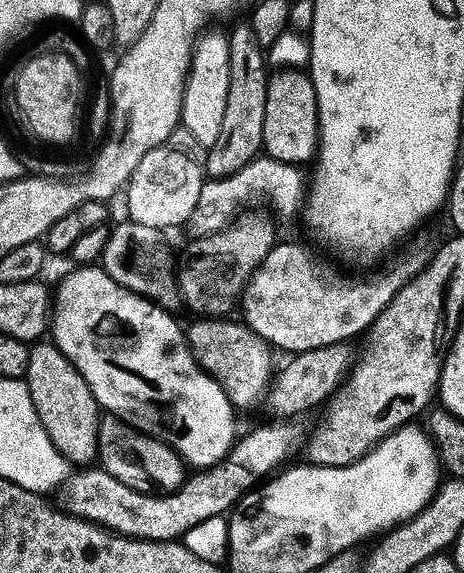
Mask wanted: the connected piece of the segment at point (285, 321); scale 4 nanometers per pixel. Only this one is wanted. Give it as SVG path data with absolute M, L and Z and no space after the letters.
M284 243L275 244L268 256L261 262L259 269L251 278L244 296L241 297L240 311L244 313L243 320L249 329L263 339L275 350L288 352L288 355L297 355L312 352L320 348L353 342L354 337L361 338L368 333L376 319L383 314L411 280L418 277L428 264L427 254L410 253L398 261L398 266L388 270L384 277L376 277L364 283L337 284L320 275L314 257L302 245Z

